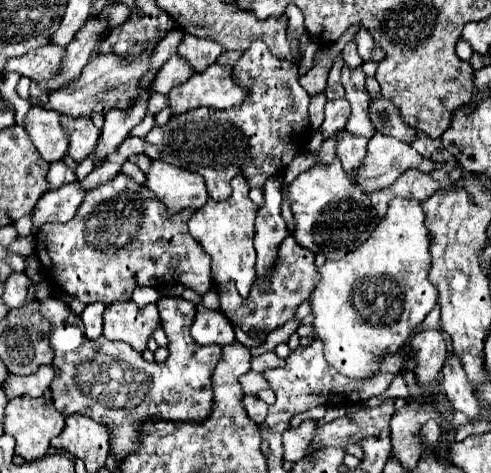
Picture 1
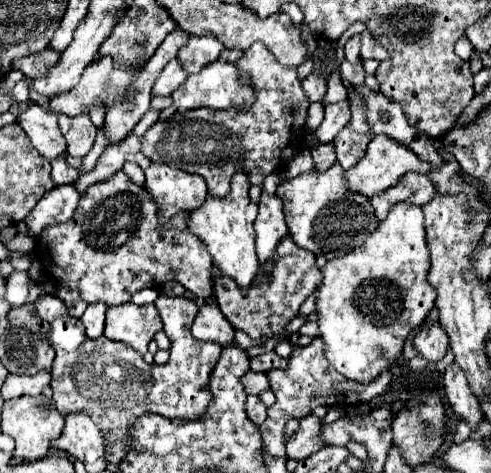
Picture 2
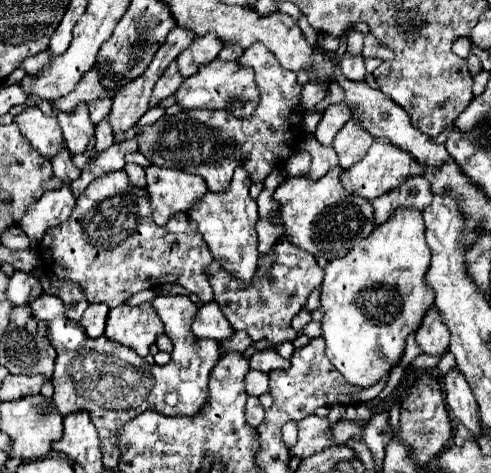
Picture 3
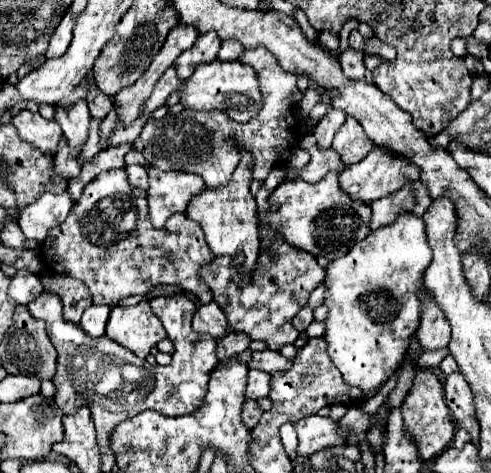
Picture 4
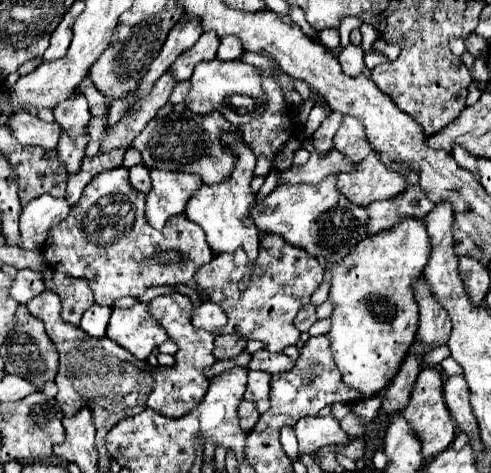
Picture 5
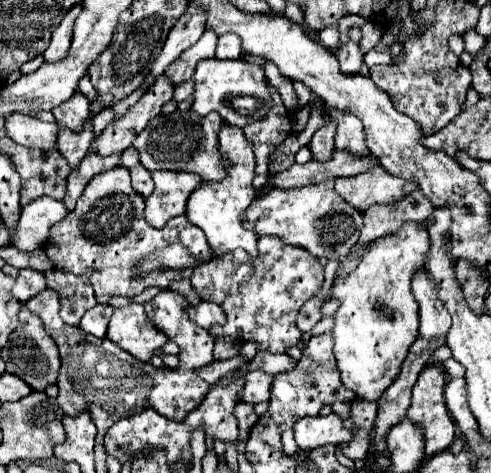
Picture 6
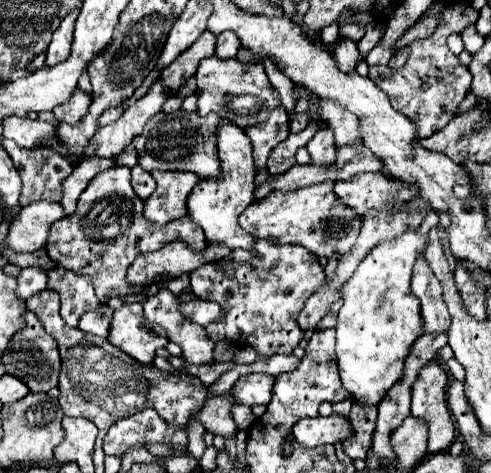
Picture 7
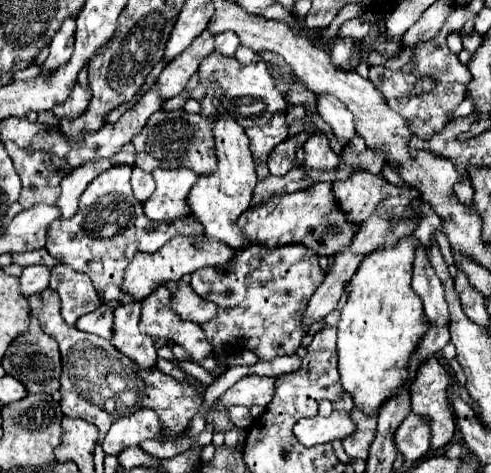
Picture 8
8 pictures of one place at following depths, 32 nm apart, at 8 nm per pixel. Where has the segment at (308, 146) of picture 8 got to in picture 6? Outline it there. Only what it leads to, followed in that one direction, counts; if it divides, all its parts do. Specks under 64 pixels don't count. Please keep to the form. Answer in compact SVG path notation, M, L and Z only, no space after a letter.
M330 120L326 122L310 140L310 152L318 160L328 160L334 152L334 132L336 132L336 122Z

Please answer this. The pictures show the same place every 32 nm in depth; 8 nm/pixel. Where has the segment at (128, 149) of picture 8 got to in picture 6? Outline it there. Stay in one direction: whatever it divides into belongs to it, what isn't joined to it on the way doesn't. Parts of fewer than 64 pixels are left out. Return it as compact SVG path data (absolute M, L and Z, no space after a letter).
M126 148L122 152L122 166L124 168L134 168L136 164L140 164L140 154L134 148Z

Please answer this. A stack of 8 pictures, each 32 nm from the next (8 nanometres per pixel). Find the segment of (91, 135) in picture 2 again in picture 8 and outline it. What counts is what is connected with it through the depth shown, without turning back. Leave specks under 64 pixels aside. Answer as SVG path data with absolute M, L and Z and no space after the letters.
M76 86L72 90L72 96L64 104L58 104L56 108L52 108L52 112L58 120L64 120L64 118L74 120L74 118L84 114L88 104L90 104L90 90L84 90L80 86Z

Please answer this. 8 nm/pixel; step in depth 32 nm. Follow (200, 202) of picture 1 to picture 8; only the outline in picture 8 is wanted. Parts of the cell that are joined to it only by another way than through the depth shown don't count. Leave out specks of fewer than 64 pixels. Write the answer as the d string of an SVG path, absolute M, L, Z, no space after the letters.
M156 170L152 172L156 180L156 190L144 202L144 214L160 224L188 216L186 196L196 184L198 176L192 170Z

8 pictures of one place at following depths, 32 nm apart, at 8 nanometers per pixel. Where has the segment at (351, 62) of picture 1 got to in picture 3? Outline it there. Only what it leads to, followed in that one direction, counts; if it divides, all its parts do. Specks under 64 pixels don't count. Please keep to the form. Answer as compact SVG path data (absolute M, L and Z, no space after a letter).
M352 32L350 36L348 36L348 40L346 40L346 52L348 54L352 54L352 56L356 56L356 54L360 54L360 50L362 50L362 34L360 32Z

